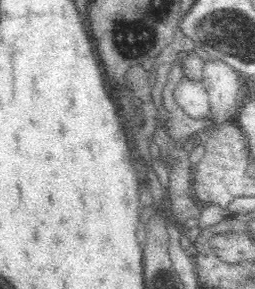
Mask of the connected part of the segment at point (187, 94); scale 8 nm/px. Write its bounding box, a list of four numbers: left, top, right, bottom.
[173,78,211,120]

